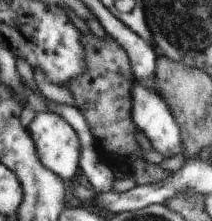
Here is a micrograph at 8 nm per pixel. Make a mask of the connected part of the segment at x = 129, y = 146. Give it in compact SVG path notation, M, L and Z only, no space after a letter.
M92 32L82 33L86 50L86 72L70 81L65 88L74 97L74 105L85 117L94 137L94 147L99 161L106 164L113 175L118 168L127 168L137 185L162 182L172 176L172 171L161 165L149 163L141 157L141 145L137 141L138 127L131 117L131 88L135 81L134 69L127 50L113 37L98 37Z

